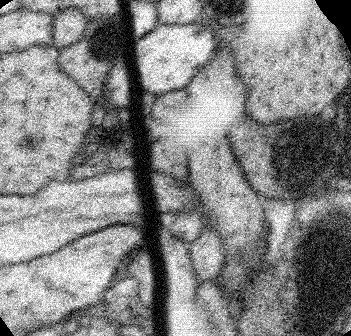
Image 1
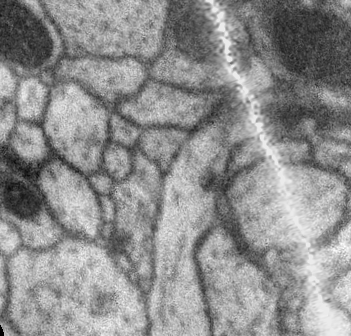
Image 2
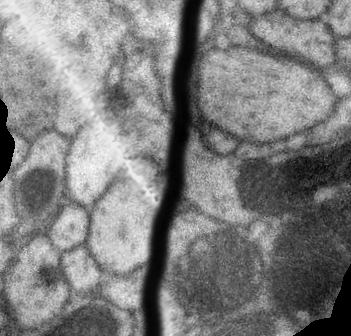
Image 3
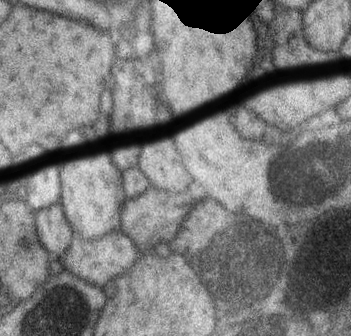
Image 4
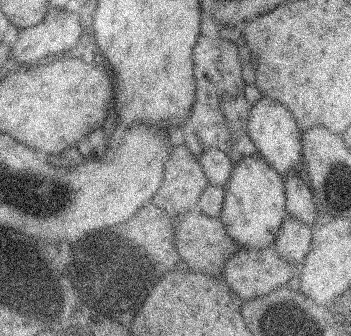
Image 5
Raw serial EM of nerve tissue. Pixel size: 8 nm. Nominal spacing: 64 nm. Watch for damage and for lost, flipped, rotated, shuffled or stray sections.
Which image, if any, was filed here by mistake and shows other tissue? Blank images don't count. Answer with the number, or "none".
none

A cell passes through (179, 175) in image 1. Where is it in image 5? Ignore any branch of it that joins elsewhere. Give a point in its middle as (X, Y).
(184, 181)

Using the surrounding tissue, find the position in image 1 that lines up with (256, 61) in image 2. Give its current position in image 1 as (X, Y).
(295, 209)

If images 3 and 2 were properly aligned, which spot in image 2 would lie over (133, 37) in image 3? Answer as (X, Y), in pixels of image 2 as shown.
(151, 298)

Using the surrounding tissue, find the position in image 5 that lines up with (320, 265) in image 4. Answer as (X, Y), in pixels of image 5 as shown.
(28, 276)

